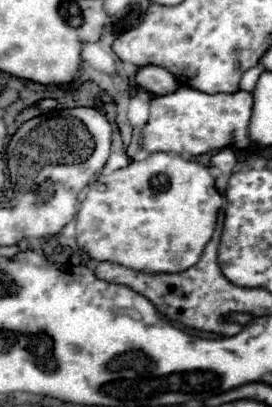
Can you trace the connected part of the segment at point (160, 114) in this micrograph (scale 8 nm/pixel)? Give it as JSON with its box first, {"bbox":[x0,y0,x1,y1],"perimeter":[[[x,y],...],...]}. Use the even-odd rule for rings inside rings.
{"bbox":[142,86,252,156],"perimeter":[[[180,86],[176,92],[158,96],[150,102],[150,118],[142,128],[142,148],[146,152],[186,152],[198,156],[210,150],[222,150],[228,144],[246,148],[248,120],[252,110],[252,94],[204,94],[200,90]]]}

